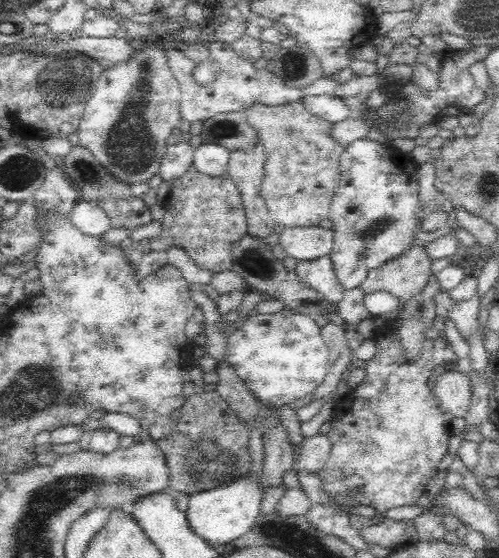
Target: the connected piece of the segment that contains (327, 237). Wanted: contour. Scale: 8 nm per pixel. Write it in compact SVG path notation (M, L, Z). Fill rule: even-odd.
M320 226L286 228L278 234L277 244L290 258L305 261L328 255L333 239L333 230Z

